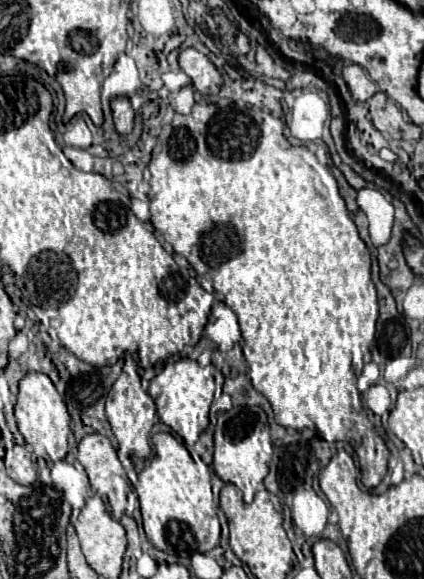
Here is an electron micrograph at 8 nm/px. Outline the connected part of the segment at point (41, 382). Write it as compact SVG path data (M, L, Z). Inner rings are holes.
M28 373L20 381L20 393L16 401L16 423L20 433L24 435L29 446L33 446L33 453L46 461L62 461L68 453L68 435L70 435L70 413L62 395L56 391L54 383L44 373Z

